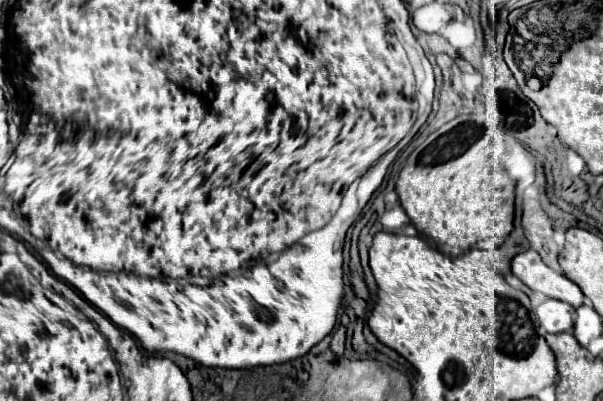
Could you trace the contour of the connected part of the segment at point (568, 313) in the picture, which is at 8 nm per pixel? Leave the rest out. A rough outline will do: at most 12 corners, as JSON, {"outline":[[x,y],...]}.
{"outline":[[548,298],[536,308],[540,324],[556,334],[574,324],[574,308]]}

